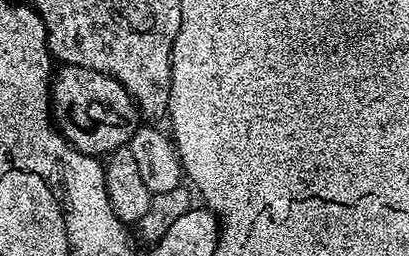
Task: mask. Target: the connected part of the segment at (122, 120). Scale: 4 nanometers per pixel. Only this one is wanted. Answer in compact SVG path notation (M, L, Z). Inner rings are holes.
M73 64L57 67L52 82L52 118L63 138L91 156L108 156L127 145L140 125L138 105L118 81L104 72Z

